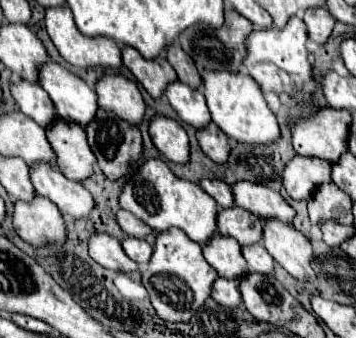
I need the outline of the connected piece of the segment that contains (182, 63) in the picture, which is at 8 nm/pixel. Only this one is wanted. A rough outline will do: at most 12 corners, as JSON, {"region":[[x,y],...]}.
{"region":[[173,43],[167,59],[181,83],[201,87],[201,75],[191,57]]}

